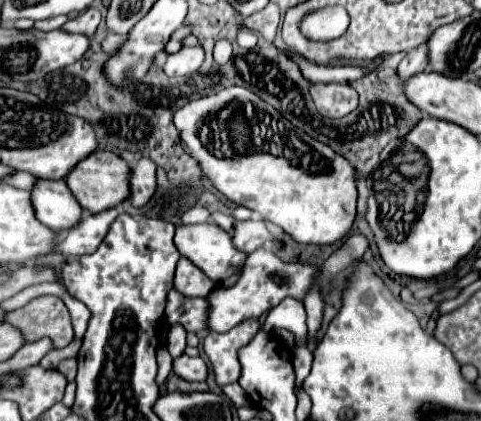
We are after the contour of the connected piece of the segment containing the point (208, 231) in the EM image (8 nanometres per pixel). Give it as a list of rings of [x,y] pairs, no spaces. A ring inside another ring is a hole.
[[[213,222],[189,224],[189,226],[181,224],[175,230],[173,242],[175,242],[175,248],[179,250],[181,256],[191,260],[199,270],[203,270],[215,282],[221,282],[221,280],[229,278],[233,272],[237,272],[239,266],[245,264],[245,258],[247,258],[247,254],[243,254],[243,252],[235,250],[235,246],[231,246],[231,234]]]

